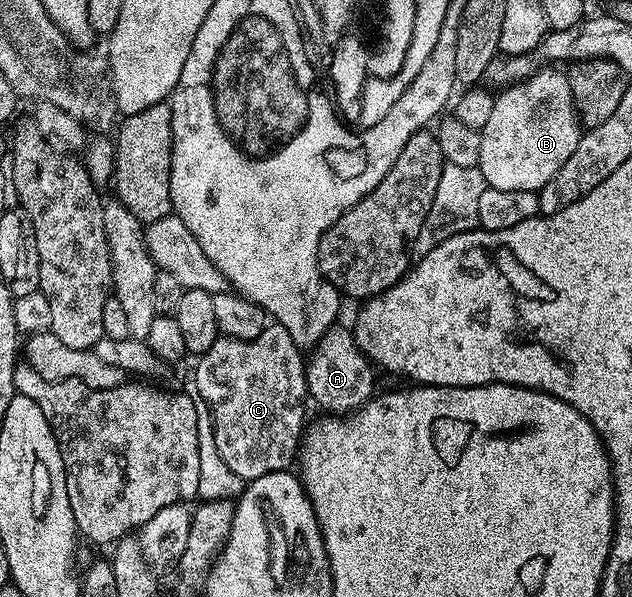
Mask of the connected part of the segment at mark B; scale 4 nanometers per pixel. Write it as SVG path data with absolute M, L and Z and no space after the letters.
M554 66L535 69L528 79L511 84L495 95L491 117L480 129L480 162L478 167L484 174L487 187L500 190L528 190L535 192L544 187L564 166L579 145L582 133L581 120L575 110L575 100L569 75Z

